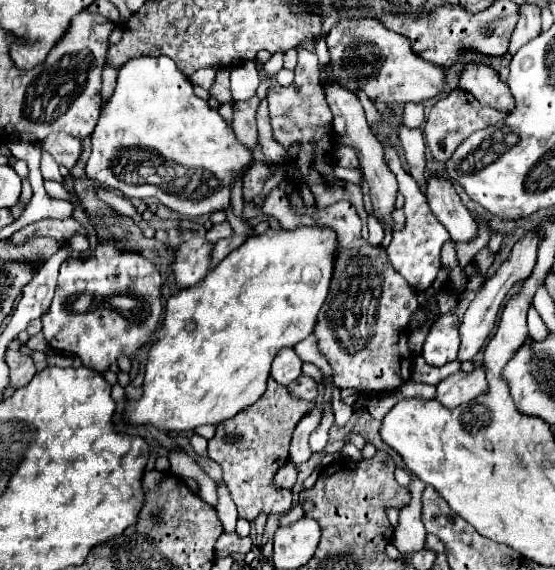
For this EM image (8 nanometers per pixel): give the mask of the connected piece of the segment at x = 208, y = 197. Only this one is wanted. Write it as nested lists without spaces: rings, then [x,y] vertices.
[[[168,56],[132,58],[118,70],[116,90],[106,104],[102,104],[100,120],[90,138],[92,154],[86,164],[86,174],[90,178],[124,192],[126,198],[156,198],[182,216],[204,216],[216,210],[226,210],[228,222],[232,224],[230,176],[242,174],[252,164],[252,154],[238,144],[224,118],[192,92],[190,80]]]

